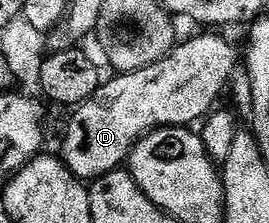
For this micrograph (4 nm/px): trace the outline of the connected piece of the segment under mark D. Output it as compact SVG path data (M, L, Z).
M202 33L182 44L177 44L165 58L132 74L113 76L98 87L88 101L75 108L64 139L60 157L66 167L83 181L93 181L110 171L121 168L128 160L133 147L145 135L162 127L183 127L201 122L216 106L237 65L240 53L218 33Z

